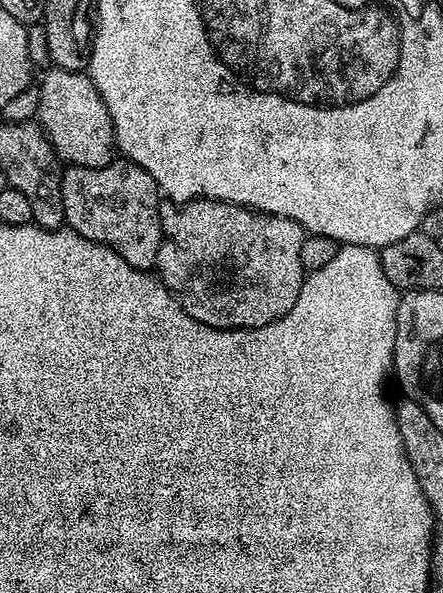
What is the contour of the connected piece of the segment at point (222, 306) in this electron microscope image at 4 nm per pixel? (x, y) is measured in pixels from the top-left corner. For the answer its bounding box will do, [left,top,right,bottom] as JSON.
[157,200,307,328]

